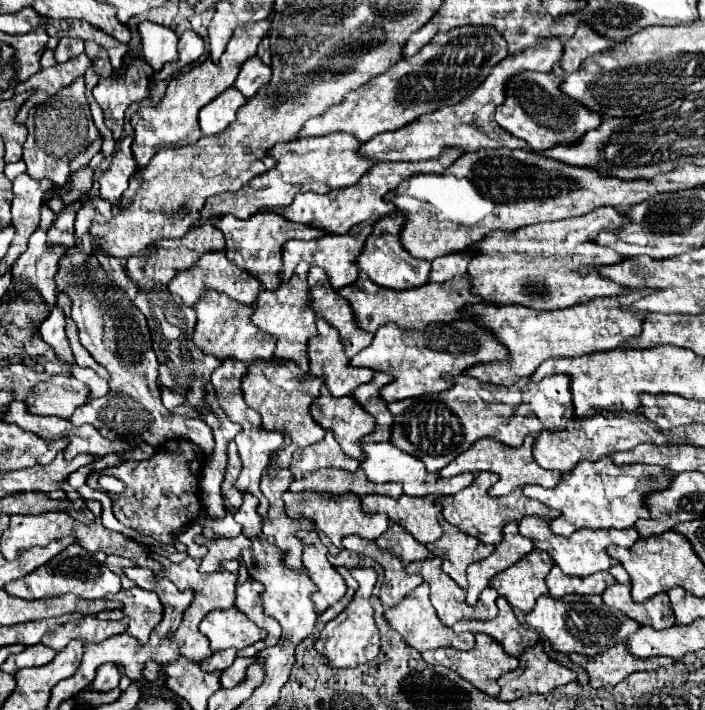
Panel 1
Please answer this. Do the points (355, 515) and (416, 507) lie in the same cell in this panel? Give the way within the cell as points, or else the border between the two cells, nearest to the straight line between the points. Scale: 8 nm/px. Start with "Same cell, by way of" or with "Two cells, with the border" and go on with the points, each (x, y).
Two cells, with the border (361, 497), (363, 508), (366, 511), (369, 511), (370, 513), (387, 513), (388, 517), (390, 518), (390, 521)

